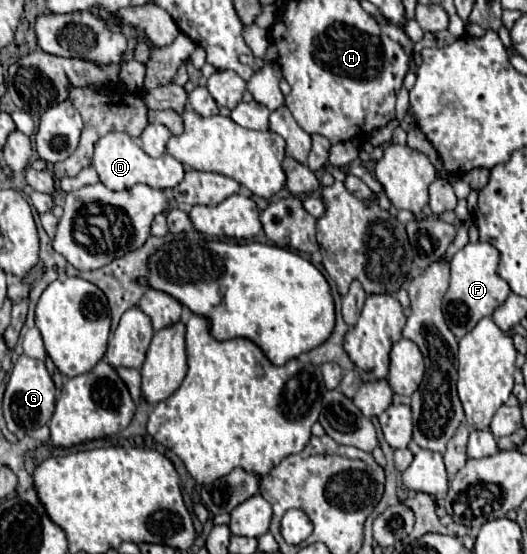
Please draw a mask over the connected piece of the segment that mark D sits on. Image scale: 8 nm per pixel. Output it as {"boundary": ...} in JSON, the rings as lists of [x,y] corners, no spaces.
{"boundary":[[[111,131],[95,143],[93,167],[95,167],[101,183],[111,191],[131,189],[137,183],[145,183],[149,187],[159,187],[159,189],[173,189],[183,179],[183,165],[175,157],[165,153],[165,155],[153,159],[137,145],[135,139],[131,139],[127,133],[121,133],[121,131]]]}

